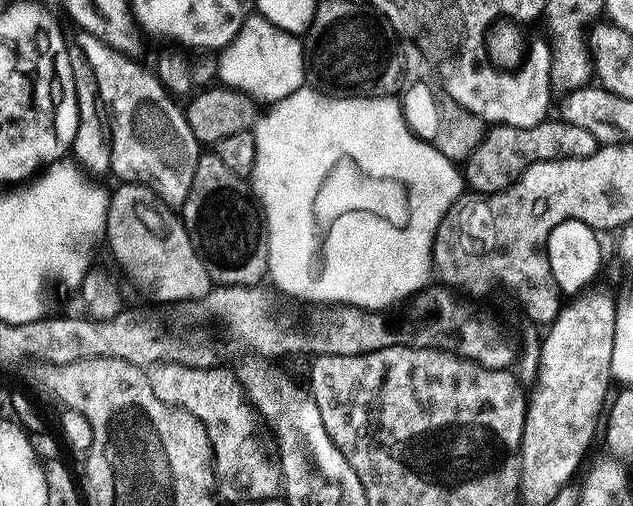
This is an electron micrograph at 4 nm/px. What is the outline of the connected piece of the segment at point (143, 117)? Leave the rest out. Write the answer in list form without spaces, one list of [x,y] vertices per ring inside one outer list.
[[[95,34],[77,35],[77,49],[88,60],[92,76],[96,76],[98,98],[108,119],[110,139],[110,170],[119,174],[122,182],[140,182],[152,187],[171,208],[181,208],[192,180],[200,143],[189,128],[183,107],[162,86],[153,69],[145,70],[129,54],[103,42]]]

